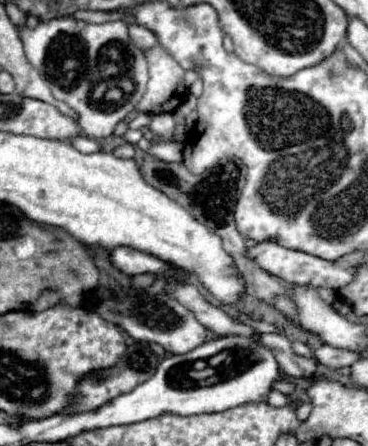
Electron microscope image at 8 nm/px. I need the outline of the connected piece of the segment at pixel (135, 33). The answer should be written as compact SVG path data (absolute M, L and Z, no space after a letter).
M130 23L130 37L132 41L142 47L142 49L148 49L148 47L154 47L158 43L156 35L152 35L152 31L148 31L148 27L140 27L138 23Z

